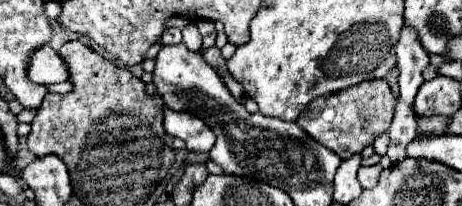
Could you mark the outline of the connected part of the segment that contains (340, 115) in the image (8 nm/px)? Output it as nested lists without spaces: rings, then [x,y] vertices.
[[[369,80],[345,88],[343,92],[315,98],[297,118],[297,126],[301,126],[313,140],[347,160],[353,154],[359,154],[367,144],[373,144],[375,136],[389,130],[395,114],[395,102],[397,100],[385,80]]]

